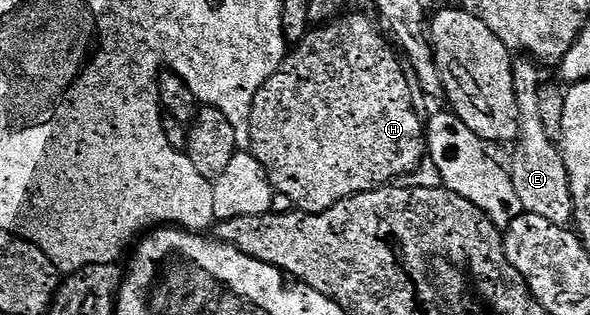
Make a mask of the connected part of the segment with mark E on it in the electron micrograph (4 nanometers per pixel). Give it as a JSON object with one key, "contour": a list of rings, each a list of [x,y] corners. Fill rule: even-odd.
{"contour":[[[534,60],[525,63],[514,62],[514,92],[517,93],[518,137],[514,146],[513,159],[509,162],[511,180],[517,197],[526,214],[545,217],[558,227],[567,227],[574,218],[572,193],[569,189],[568,171],[565,169],[563,154],[554,140],[545,133],[541,122],[540,89],[543,77]]]}

